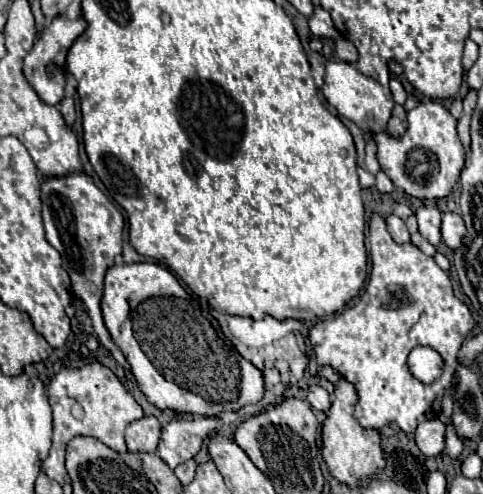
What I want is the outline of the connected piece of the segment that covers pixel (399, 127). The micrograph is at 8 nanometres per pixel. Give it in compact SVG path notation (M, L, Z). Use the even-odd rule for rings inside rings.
M394 106L392 118L388 122L388 132L392 136L400 136L406 130L406 126L408 124L406 124L406 110L404 110L404 106Z

